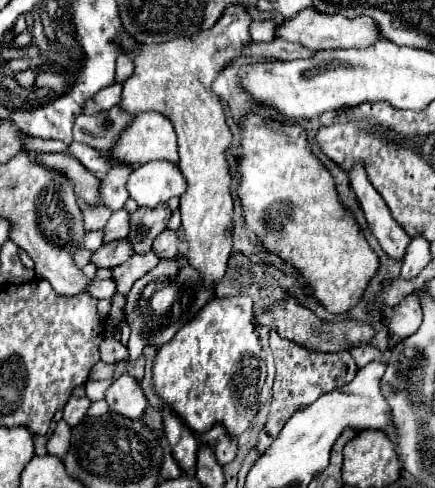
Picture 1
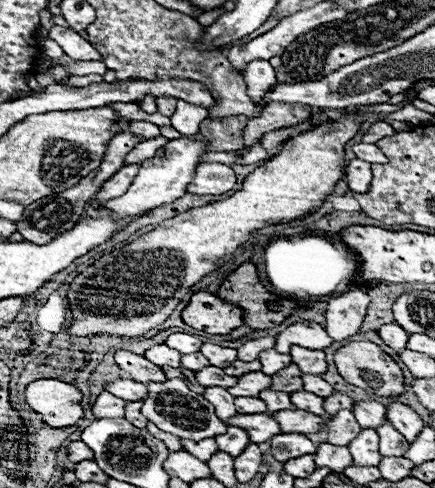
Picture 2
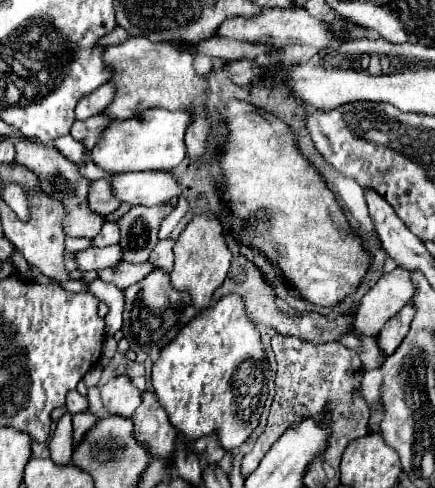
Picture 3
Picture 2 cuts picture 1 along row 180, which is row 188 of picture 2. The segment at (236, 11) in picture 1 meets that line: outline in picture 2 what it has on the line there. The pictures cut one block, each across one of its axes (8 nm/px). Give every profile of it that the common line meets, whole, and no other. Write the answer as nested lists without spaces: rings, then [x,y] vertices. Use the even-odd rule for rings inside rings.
[[[202,162],[188,184],[188,192],[196,196],[216,196],[232,190],[234,184],[236,174],[230,166],[220,162]]]

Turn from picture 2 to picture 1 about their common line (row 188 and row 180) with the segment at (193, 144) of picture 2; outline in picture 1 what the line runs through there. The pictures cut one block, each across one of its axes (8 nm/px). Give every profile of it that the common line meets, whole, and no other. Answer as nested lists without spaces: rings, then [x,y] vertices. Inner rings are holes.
[[[156,160],[136,168],[126,188],[138,206],[154,208],[168,202],[172,196],[182,196],[186,192],[186,178],[176,164]]]

